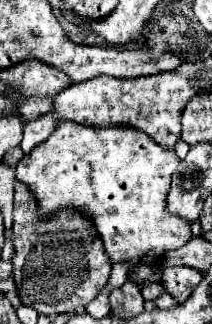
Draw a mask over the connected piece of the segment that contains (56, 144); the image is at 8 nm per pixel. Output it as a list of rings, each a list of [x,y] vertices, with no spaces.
[[[59,122],[57,130],[45,140],[41,142],[39,146],[35,146],[29,154],[25,154],[19,164],[17,164],[17,178],[19,182],[27,184],[29,186],[29,192],[35,196],[35,202],[39,204],[39,216],[45,220],[47,214],[57,214],[59,210],[63,210],[63,206],[71,208],[71,210],[79,210],[79,212],[87,212],[97,228],[97,234],[99,238],[103,240],[103,246],[105,246],[105,252],[109,256],[111,262],[129,262],[129,268],[137,268],[139,264],[149,264],[149,266],[157,266],[159,260],[161,260],[161,254],[171,250],[171,248],[179,248],[179,246],[185,246],[189,240],[191,240],[191,224],[189,222],[183,222],[181,218],[171,218],[165,214],[165,196],[167,196],[167,190],[171,188],[171,176],[175,172],[175,168],[179,166],[179,160],[175,156],[175,150],[163,150],[161,146],[155,146],[155,142],[151,142],[151,138],[147,138],[147,134],[139,134],[139,130],[113,130],[113,128],[107,128],[107,130],[95,130],[95,128],[87,128],[87,126],[75,126],[75,122]]]

